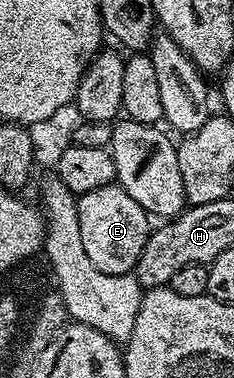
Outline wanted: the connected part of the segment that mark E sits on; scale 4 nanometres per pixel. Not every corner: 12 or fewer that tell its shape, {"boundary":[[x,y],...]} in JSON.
{"boundary":[[126,187],[77,196],[100,273],[135,270],[152,224]]}

